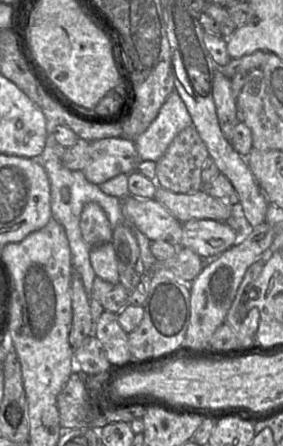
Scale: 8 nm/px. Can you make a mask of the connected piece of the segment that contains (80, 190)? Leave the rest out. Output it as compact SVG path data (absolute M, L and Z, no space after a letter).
M47 135L45 148L39 160L47 173L50 183L52 217L65 229L71 252L72 267L81 276L85 291L89 296L90 301L92 285L96 275L90 263L91 247L83 239L80 230L80 216L82 209L88 202L96 202L99 204L105 212L112 230L122 222L126 222L126 218L122 211L121 199L109 196L102 192L98 185L93 184L86 179L82 171L73 171L64 167L62 160L59 159L54 152L56 144L57 141L54 135Z

